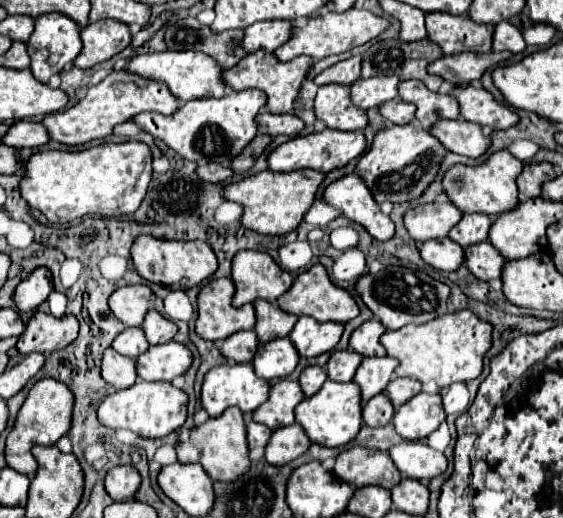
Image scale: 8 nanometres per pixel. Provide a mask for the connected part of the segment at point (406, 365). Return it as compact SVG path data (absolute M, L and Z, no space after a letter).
M471 310L443 314L427 324L409 324L381 336L387 354L399 360L395 376L409 376L421 384L435 382L447 388L455 382L475 380L483 372L483 356L491 348L491 324L475 318Z

